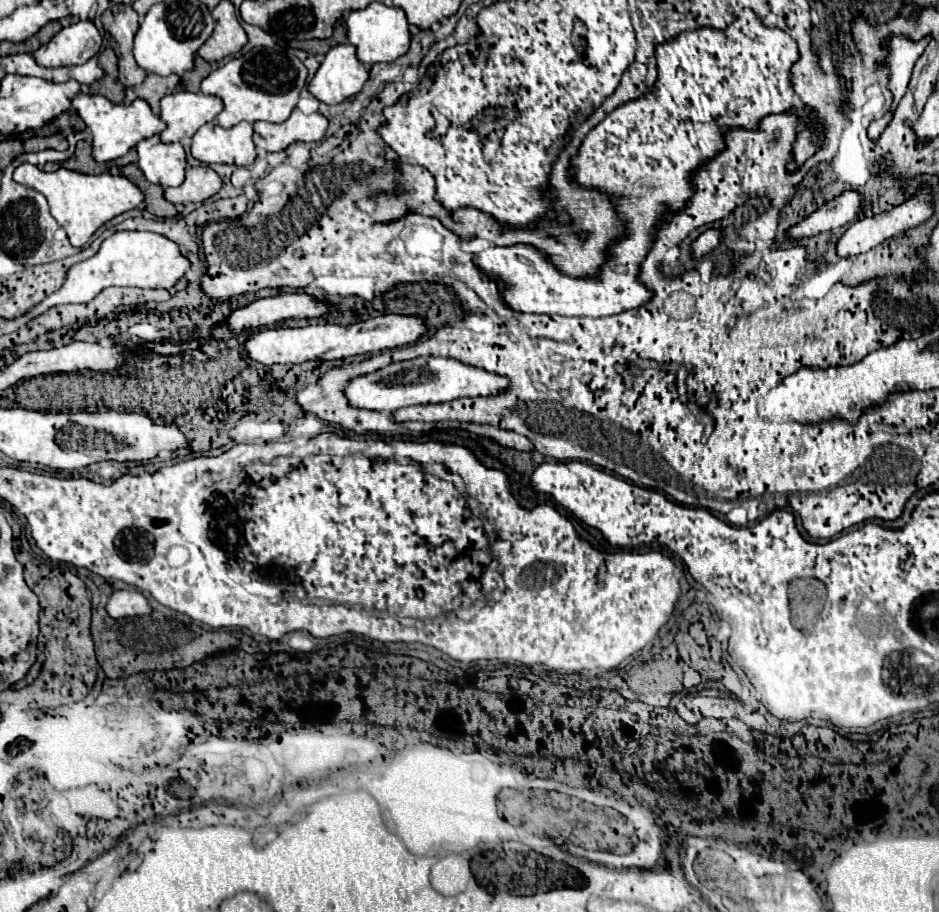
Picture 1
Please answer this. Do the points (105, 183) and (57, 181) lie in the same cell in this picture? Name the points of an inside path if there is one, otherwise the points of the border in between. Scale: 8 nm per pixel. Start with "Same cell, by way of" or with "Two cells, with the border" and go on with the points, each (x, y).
Same cell, by way of (84, 190), (57, 185)

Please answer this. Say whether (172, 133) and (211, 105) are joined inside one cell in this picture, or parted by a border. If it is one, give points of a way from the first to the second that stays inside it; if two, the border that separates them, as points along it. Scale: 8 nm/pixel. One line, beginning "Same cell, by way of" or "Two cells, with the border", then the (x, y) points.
Same cell, by way of (190, 116)

